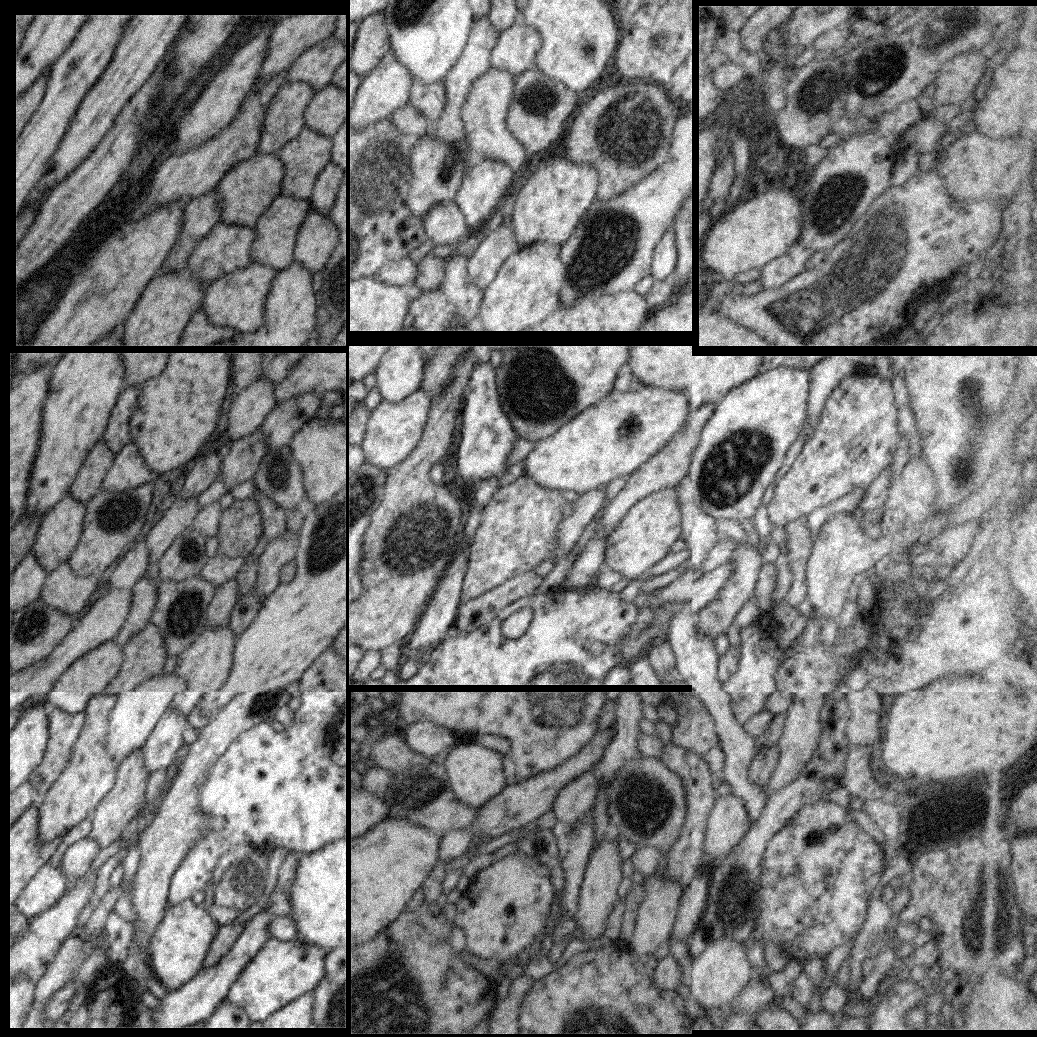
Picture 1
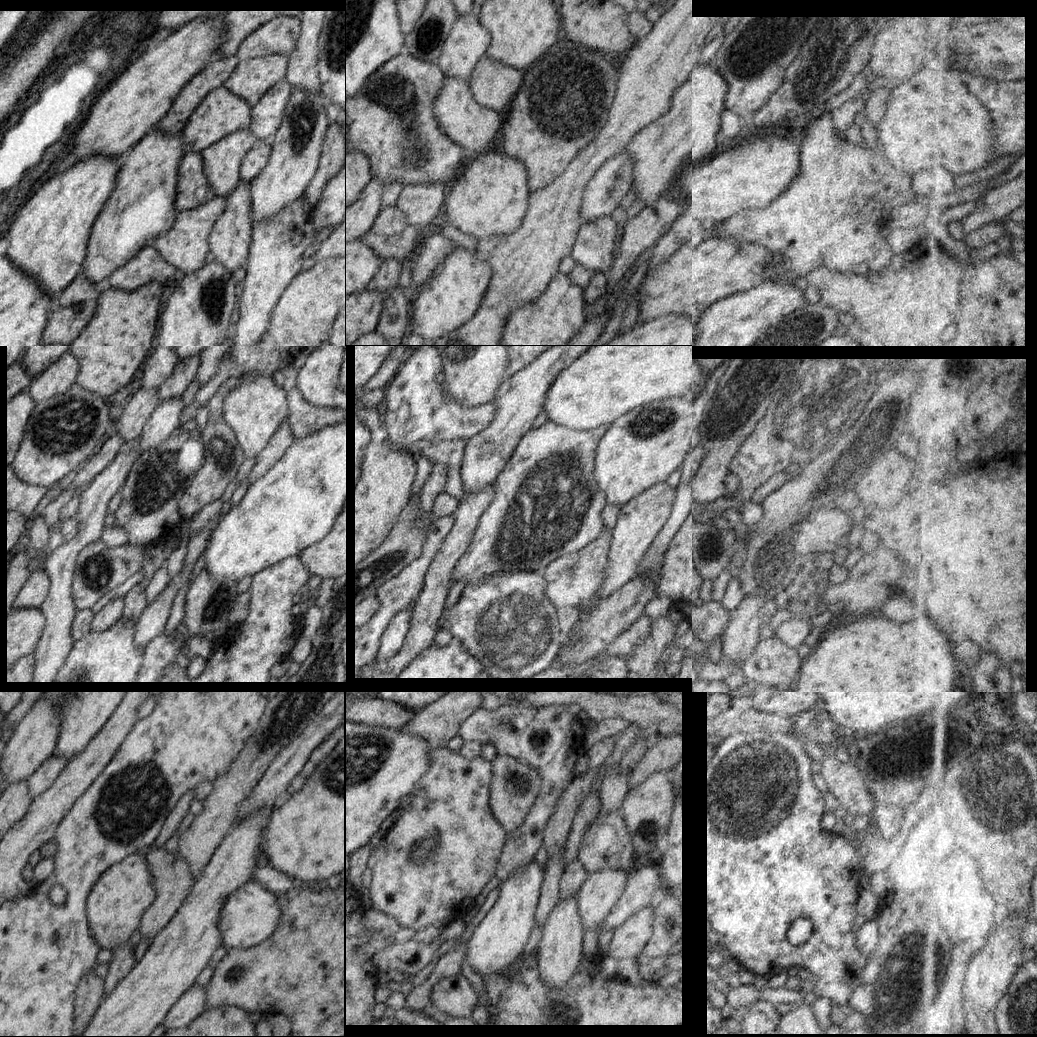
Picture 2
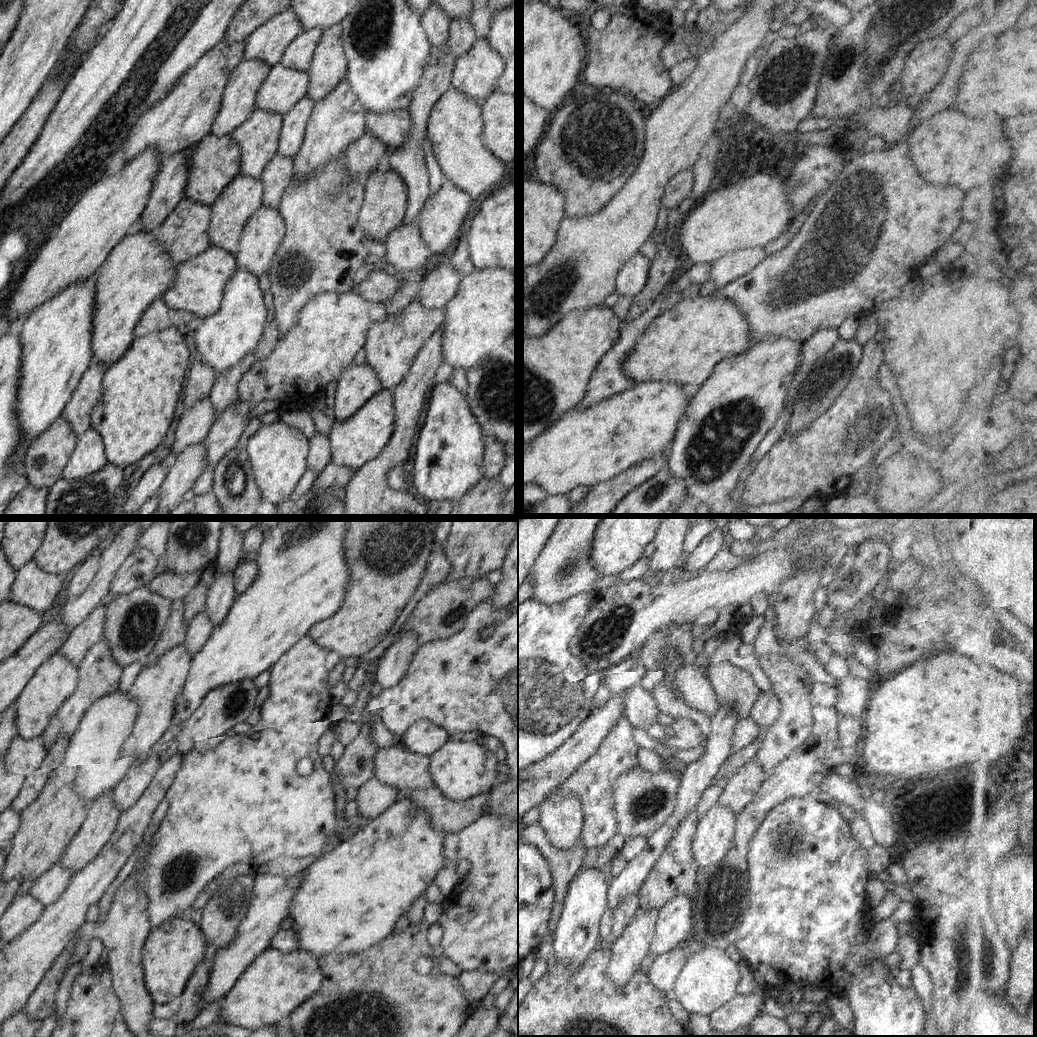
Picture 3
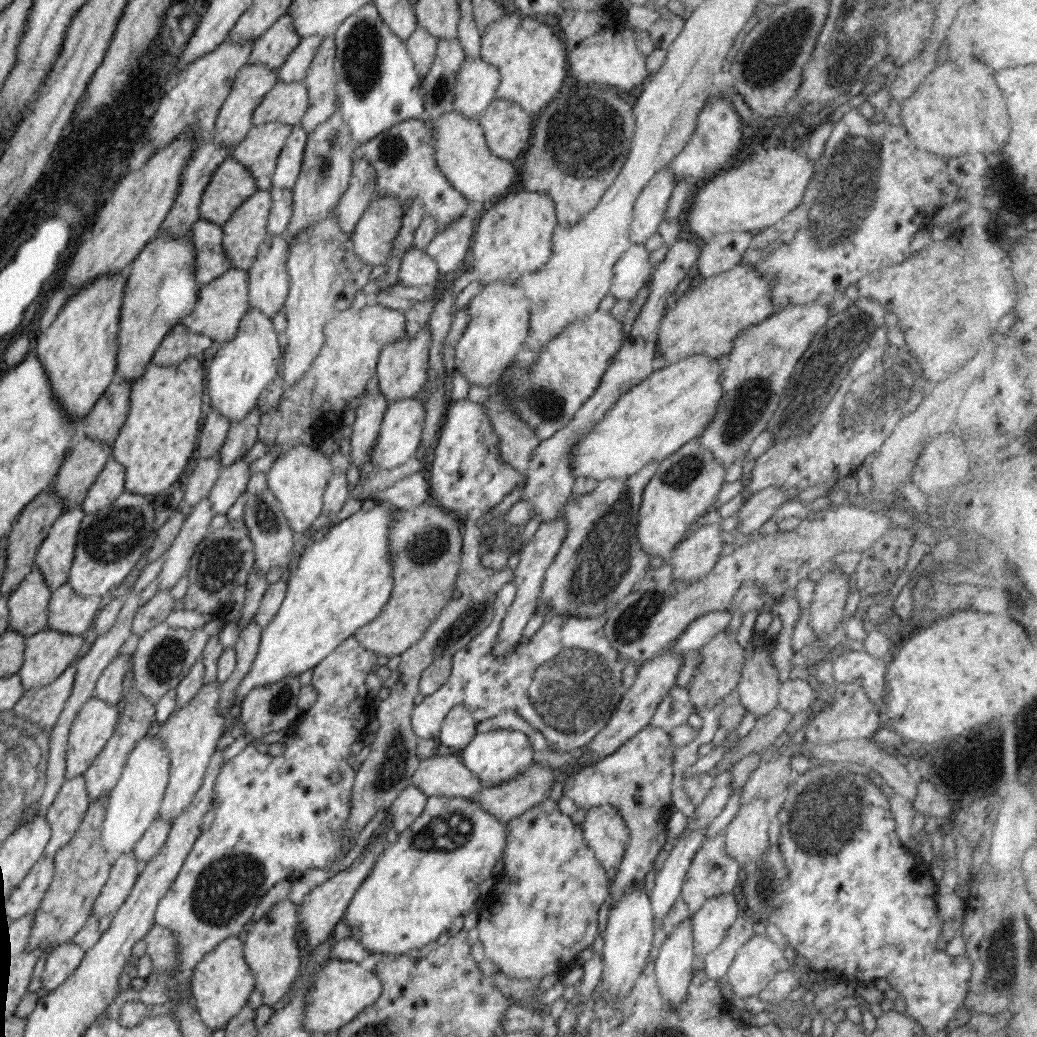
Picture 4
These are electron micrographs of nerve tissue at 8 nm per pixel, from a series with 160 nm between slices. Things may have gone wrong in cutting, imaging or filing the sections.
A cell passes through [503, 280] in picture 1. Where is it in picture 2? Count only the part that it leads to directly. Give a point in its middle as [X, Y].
[446, 304]

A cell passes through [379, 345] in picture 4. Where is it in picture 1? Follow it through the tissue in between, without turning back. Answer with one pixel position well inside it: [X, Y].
[357, 322]

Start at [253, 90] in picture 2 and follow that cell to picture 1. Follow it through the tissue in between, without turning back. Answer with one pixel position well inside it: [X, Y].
[307, 157]

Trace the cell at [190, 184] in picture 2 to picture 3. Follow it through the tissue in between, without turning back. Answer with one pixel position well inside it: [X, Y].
[185, 233]

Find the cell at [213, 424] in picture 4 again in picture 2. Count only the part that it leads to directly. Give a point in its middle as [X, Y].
[161, 366]

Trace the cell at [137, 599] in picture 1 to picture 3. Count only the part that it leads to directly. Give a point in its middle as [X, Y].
[82, 639]

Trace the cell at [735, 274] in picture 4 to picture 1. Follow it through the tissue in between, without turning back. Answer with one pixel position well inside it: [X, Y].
[700, 360]

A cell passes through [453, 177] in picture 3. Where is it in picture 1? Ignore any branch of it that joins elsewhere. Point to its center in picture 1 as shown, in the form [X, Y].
[486, 109]

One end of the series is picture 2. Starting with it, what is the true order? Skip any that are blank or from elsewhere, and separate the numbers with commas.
2, 4, 3, 1

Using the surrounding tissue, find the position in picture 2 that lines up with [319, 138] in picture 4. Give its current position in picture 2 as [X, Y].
[299, 79]

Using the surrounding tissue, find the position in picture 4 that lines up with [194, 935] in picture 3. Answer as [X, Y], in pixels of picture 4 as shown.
[236, 955]

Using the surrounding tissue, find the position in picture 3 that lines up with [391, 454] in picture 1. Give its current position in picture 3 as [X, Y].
[352, 458]

